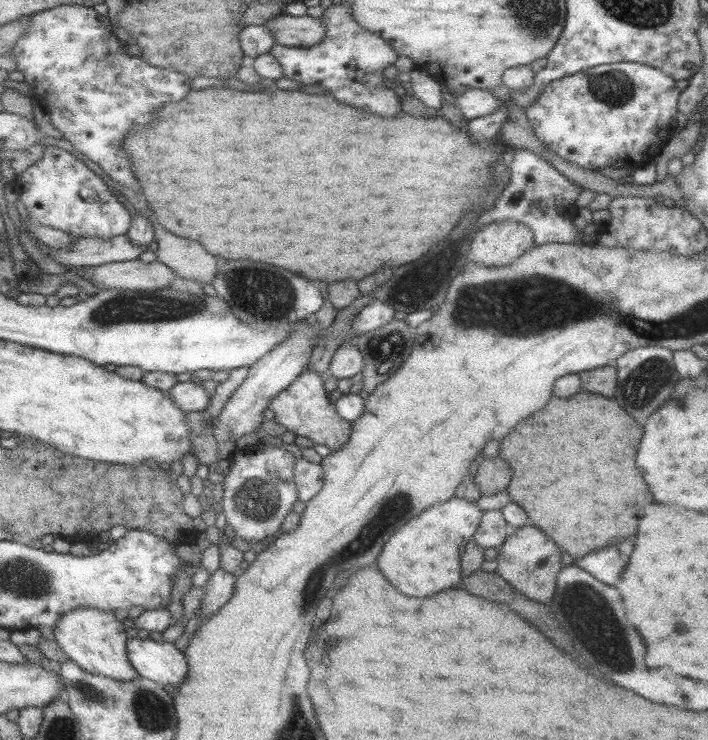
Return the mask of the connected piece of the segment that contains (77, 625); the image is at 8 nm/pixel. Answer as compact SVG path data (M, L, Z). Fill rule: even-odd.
M79 607L63 613L53 630L54 640L78 665L89 672L96 672L117 680L132 681L140 674L131 664L128 655L125 624L113 611L93 607Z

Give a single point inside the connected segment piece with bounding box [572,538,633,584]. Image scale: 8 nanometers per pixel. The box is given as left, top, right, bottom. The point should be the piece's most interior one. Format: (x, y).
(604, 564)

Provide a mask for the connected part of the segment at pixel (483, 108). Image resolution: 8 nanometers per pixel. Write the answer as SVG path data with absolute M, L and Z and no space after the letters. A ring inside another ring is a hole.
M467 89L454 98L455 108L463 114L465 120L487 116L500 107L500 101L491 91L484 89Z

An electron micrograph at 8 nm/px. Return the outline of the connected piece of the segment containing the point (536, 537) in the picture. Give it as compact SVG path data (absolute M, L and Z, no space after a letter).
M529 523L511 530L499 546L494 572L529 600L547 604L555 592L556 576L564 568L561 553L562 550L547 535Z

